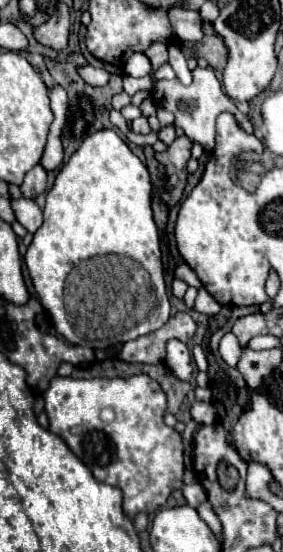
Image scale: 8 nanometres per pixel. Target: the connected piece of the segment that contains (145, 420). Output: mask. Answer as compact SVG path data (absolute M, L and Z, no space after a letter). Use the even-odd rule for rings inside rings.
M54 376L50 386L44 390L46 414L50 420L50 430L58 434L70 450L92 470L94 478L104 484L118 486L124 492L124 512L134 518L138 512L156 512L172 494L172 490L182 486L184 462L182 462L182 438L180 434L164 424L166 396L160 384L146 376L130 376L126 378L92 378L92 380L74 380ZM110 408L114 412L112 422L102 420L102 410Z

